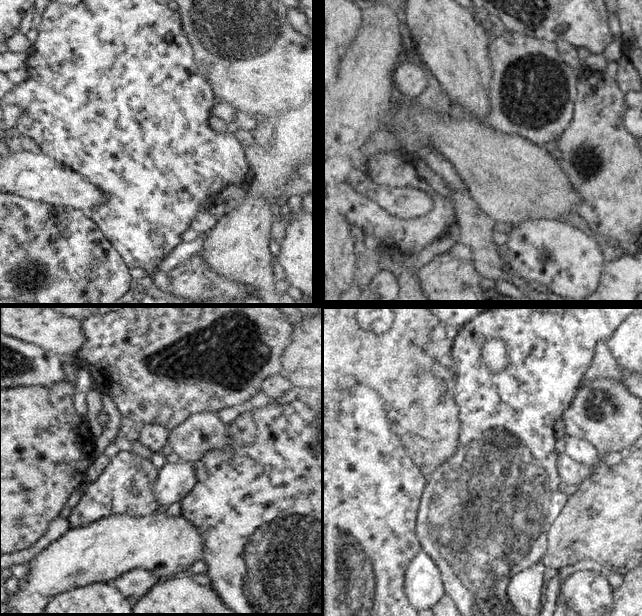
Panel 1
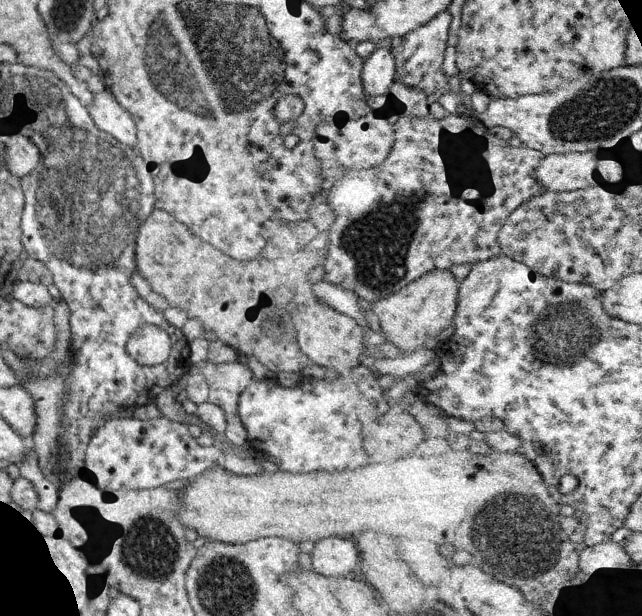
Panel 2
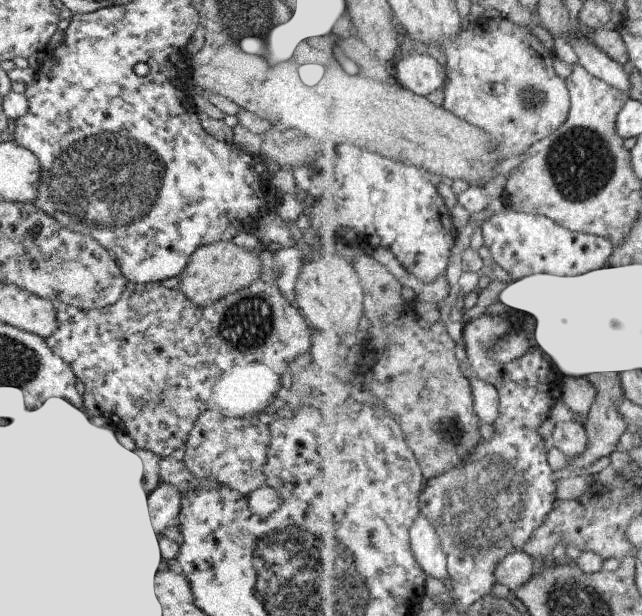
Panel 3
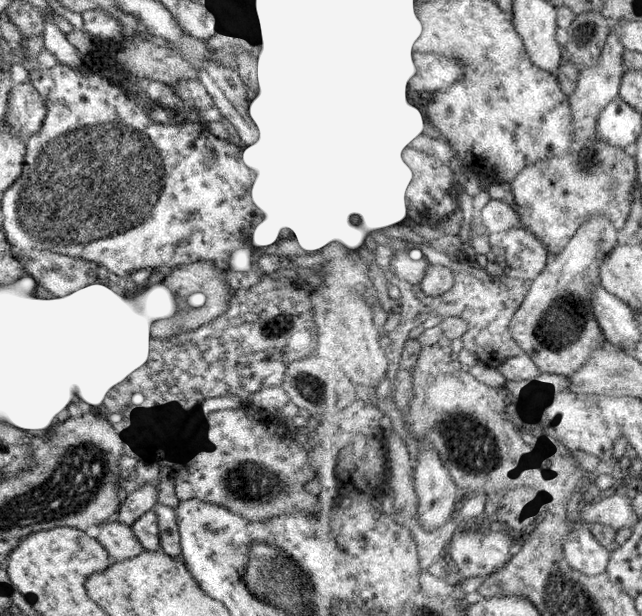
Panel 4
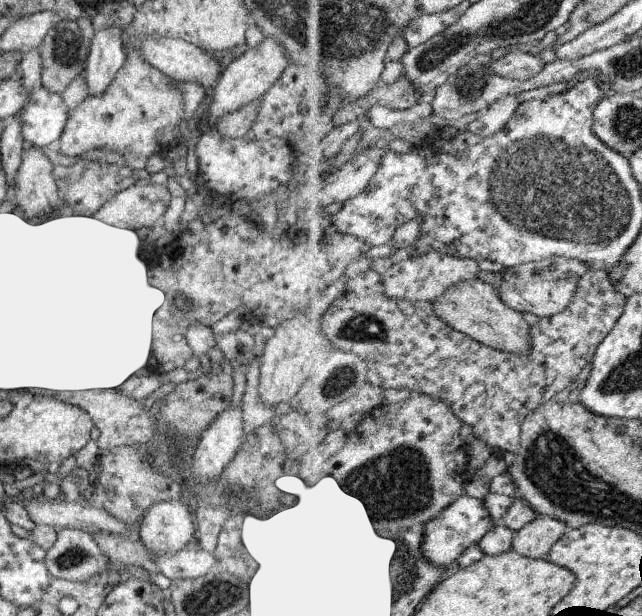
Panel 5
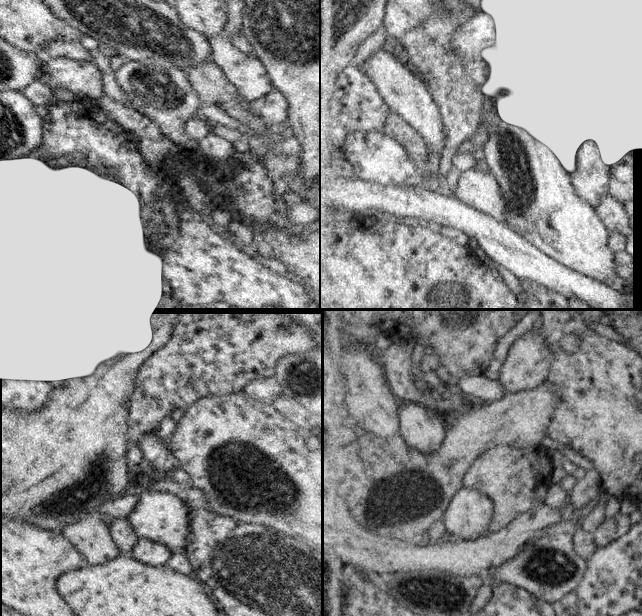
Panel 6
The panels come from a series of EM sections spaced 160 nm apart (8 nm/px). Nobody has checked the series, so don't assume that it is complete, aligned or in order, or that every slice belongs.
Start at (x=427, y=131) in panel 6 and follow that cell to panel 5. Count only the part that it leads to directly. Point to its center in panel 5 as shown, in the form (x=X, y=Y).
(x=246, y=79)

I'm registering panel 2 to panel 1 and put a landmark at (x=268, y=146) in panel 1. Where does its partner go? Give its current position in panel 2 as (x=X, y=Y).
(x=429, y=429)

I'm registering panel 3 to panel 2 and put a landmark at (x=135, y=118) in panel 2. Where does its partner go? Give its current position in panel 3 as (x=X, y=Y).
(x=405, y=560)

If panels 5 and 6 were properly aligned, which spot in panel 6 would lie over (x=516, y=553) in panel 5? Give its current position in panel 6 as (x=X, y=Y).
(x=127, y=563)

